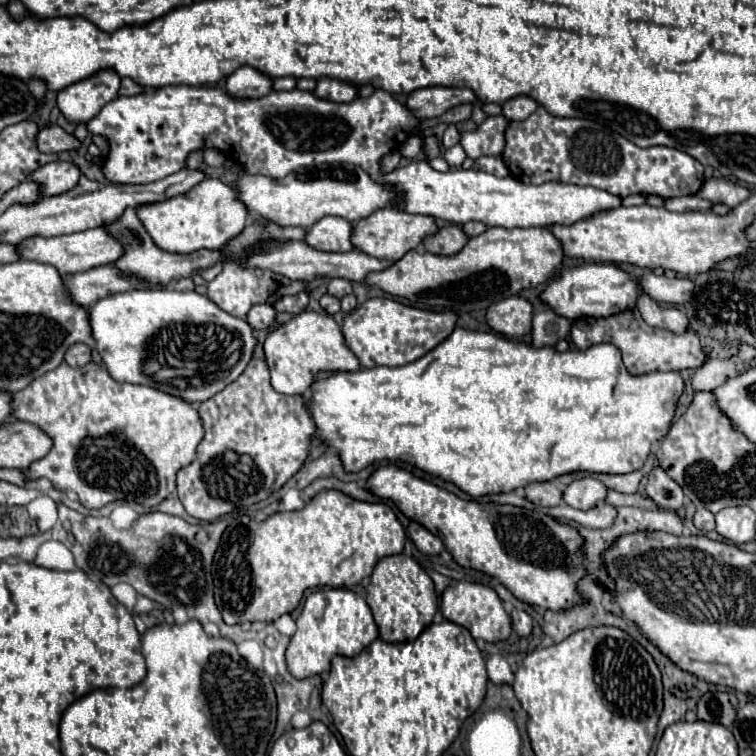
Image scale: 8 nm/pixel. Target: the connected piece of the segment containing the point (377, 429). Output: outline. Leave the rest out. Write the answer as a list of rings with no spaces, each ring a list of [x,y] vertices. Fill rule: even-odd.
[[[457,327],[445,343],[403,367],[317,375],[309,411],[321,439],[339,449],[347,471],[361,471],[383,459],[403,461],[455,483],[477,499],[513,493],[529,483],[551,481],[573,471],[631,473],[641,469],[651,455],[651,445],[669,433],[683,391],[685,381],[675,371],[631,375],[613,343],[561,353],[549,345],[533,347],[497,333]]]

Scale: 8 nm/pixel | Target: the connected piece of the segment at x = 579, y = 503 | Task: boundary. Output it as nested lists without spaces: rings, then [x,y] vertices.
[[[593,477],[577,479],[563,491],[565,503],[581,511],[593,509],[599,501],[605,501],[605,497],[607,497],[607,487]]]

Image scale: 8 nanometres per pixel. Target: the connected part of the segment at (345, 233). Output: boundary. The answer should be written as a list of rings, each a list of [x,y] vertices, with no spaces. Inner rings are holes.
[[[325,217],[307,231],[305,243],[319,251],[353,251],[355,245],[351,243],[351,229],[353,223],[347,219]]]

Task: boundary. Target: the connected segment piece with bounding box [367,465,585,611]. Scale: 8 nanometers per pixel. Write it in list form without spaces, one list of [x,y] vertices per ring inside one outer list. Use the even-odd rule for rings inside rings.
[[[385,465],[367,479],[367,491],[393,501],[405,517],[417,521],[433,535],[441,535],[445,549],[461,567],[497,577],[519,601],[543,609],[565,609],[577,603],[577,581],[585,575],[579,553],[581,535],[543,511],[513,505],[463,501],[457,495],[401,469]]]

